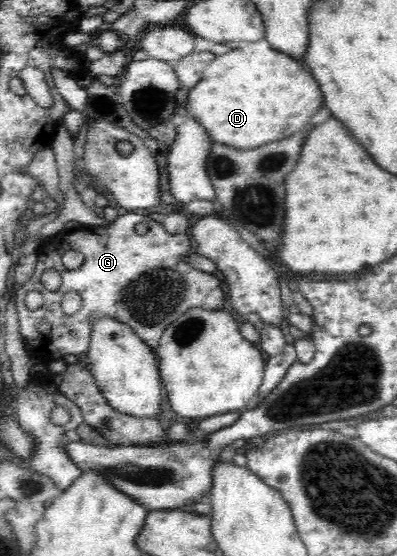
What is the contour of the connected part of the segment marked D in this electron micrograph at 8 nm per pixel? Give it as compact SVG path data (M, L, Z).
M266 38L259 41L237 39L234 42L241 43L237 44L237 47L244 46L216 56L202 72L200 82L190 88L187 99L188 115L192 115L207 130L212 141L240 150L261 147L269 141L285 139L303 129L307 121L324 105L324 97L318 81L301 67L299 61L295 61L301 57L293 57L269 47Z

